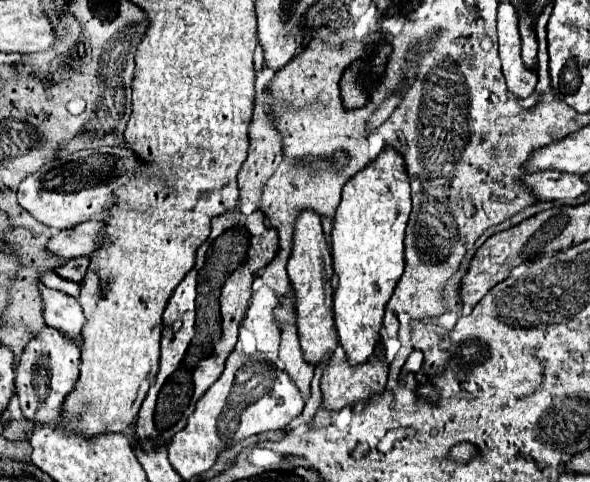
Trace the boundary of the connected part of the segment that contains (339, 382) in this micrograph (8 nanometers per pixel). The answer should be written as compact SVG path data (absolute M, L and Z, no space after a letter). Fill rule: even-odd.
M378 344L378 348L374 350L374 356L370 356L366 364L346 364L346 358L342 362L334 362L328 368L324 368L324 376L320 384L324 406L328 410L340 410L346 404L360 402L368 394L380 394L384 390L386 378L388 378L388 362L386 362L382 344Z

